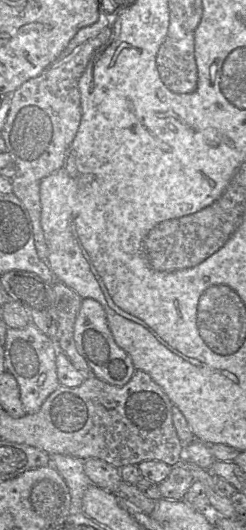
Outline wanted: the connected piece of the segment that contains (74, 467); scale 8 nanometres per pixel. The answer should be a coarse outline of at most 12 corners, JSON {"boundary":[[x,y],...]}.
{"boundary":[[50,455],[50,464],[69,488],[70,514],[83,512],[82,498],[92,485],[84,461]]}

